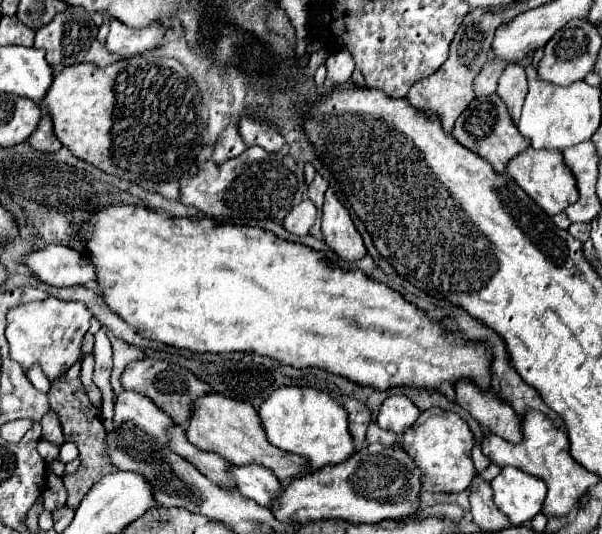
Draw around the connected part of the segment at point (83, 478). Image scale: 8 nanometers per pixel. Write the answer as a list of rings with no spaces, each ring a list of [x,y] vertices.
[[[80,362],[76,366],[72,366],[60,380],[52,382],[52,388],[48,392],[48,402],[50,409],[60,416],[64,440],[74,442],[80,450],[81,465],[78,470],[62,478],[66,492],[68,492],[66,504],[76,508],[80,504],[80,500],[84,498],[84,494],[88,492],[88,486],[92,486],[92,482],[96,482],[96,478],[100,478],[100,474],[110,474],[110,472],[118,470],[108,458],[106,430],[100,422],[100,410],[96,410],[90,404],[84,388],[80,384]]]

